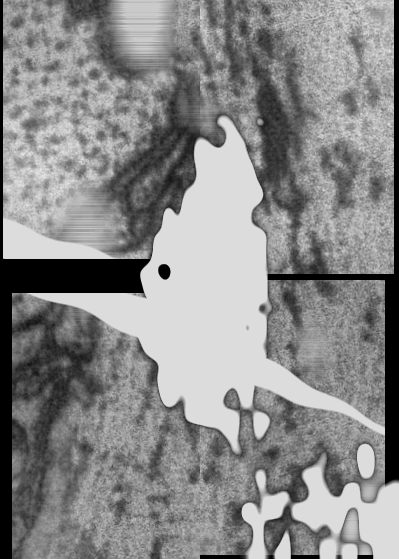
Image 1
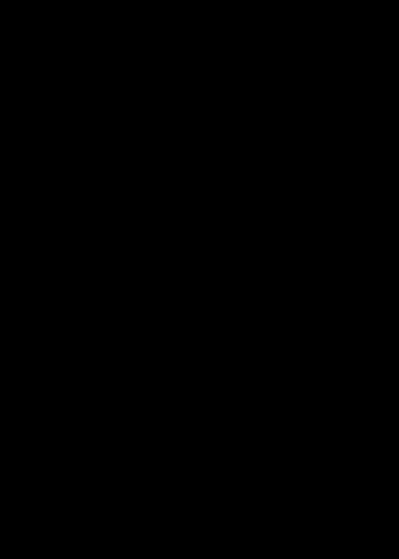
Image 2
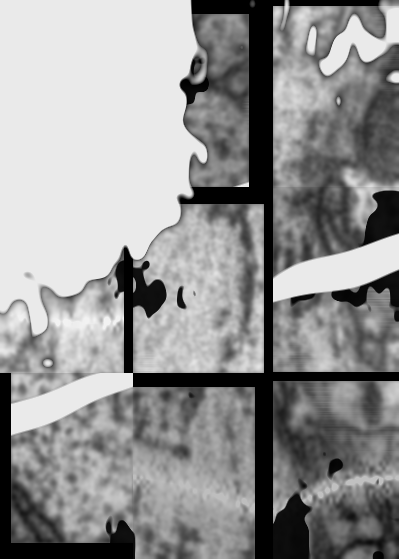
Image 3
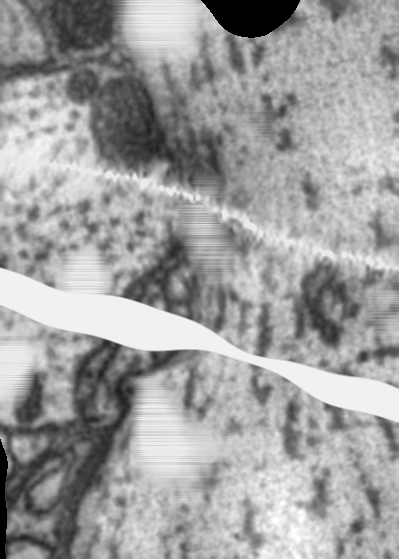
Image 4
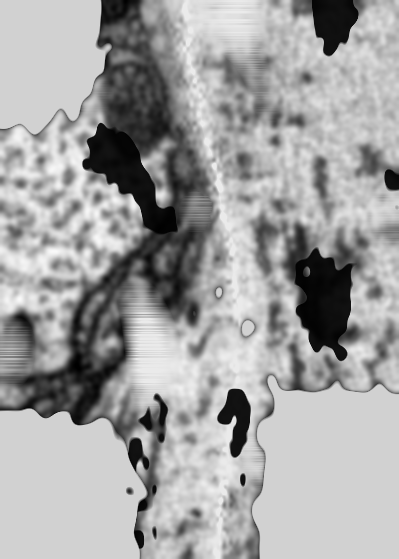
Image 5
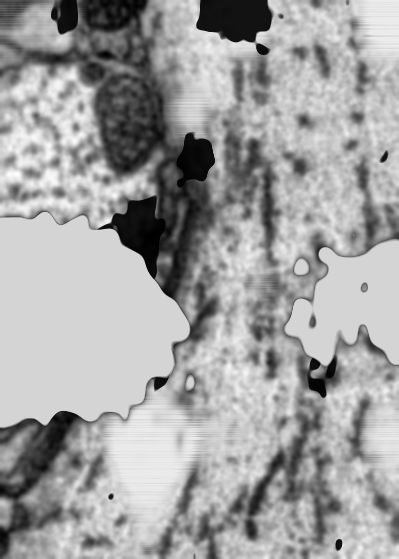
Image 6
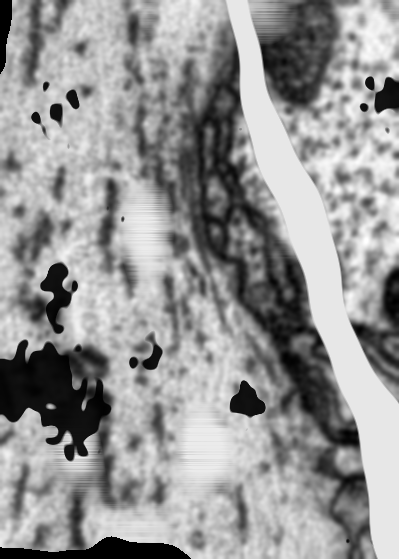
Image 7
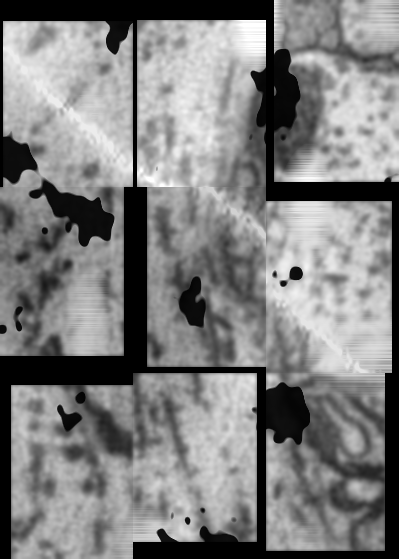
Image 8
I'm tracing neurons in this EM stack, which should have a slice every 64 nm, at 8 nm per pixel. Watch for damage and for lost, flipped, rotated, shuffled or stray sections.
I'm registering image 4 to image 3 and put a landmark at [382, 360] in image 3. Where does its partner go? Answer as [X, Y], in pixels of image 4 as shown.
[151, 358]

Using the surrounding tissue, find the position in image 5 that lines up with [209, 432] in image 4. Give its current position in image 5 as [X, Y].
[194, 388]

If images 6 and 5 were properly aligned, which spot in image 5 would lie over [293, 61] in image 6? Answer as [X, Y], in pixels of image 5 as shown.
[293, 25]

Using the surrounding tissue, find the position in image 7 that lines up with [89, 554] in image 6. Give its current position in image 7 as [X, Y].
[266, 491]

